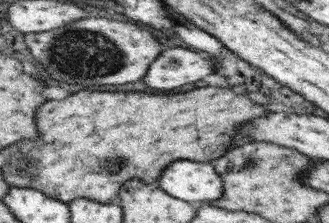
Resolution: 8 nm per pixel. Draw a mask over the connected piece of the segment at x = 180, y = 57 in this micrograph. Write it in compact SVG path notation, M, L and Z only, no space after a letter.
M180 46L164 47L149 64L141 80L151 89L165 91L195 83L212 71L215 71L215 62L204 51Z

